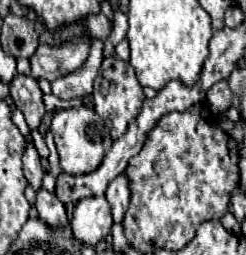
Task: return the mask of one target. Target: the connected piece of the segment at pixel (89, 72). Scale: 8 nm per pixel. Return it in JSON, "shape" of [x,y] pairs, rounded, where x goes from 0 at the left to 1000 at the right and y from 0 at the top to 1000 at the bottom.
{"shape":[[[386,149],[370,165],[362,235],[321,275],[207,322],[215,369],[248,392],[297,392],[297,384],[337,384],[337,376],[370,369],[378,314],[411,267],[411,243],[419,243],[419,157]]]}

